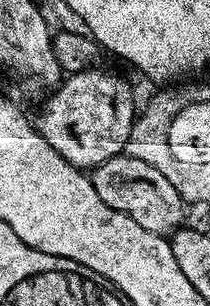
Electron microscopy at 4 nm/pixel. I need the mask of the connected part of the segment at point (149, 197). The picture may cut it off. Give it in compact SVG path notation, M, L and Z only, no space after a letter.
M120 155L90 170L89 176L104 203L113 207L113 211L121 211L121 215L129 215L129 219L141 223L145 231L170 235L184 224L183 196L165 175L161 175L161 171L157 171L157 167L145 163L145 159Z

